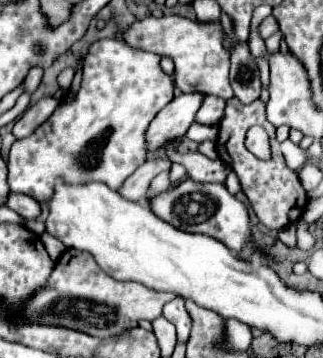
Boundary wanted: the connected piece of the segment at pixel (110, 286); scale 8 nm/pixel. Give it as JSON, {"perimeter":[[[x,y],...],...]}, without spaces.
{"perimeter":[[[67,249],[59,257],[47,285],[27,303],[23,315],[31,321],[63,325],[105,339],[131,327],[137,327],[139,319],[153,321],[161,317],[163,305],[175,297],[175,293],[159,293],[135,281],[115,281],[99,269],[99,265],[89,253]]]}

